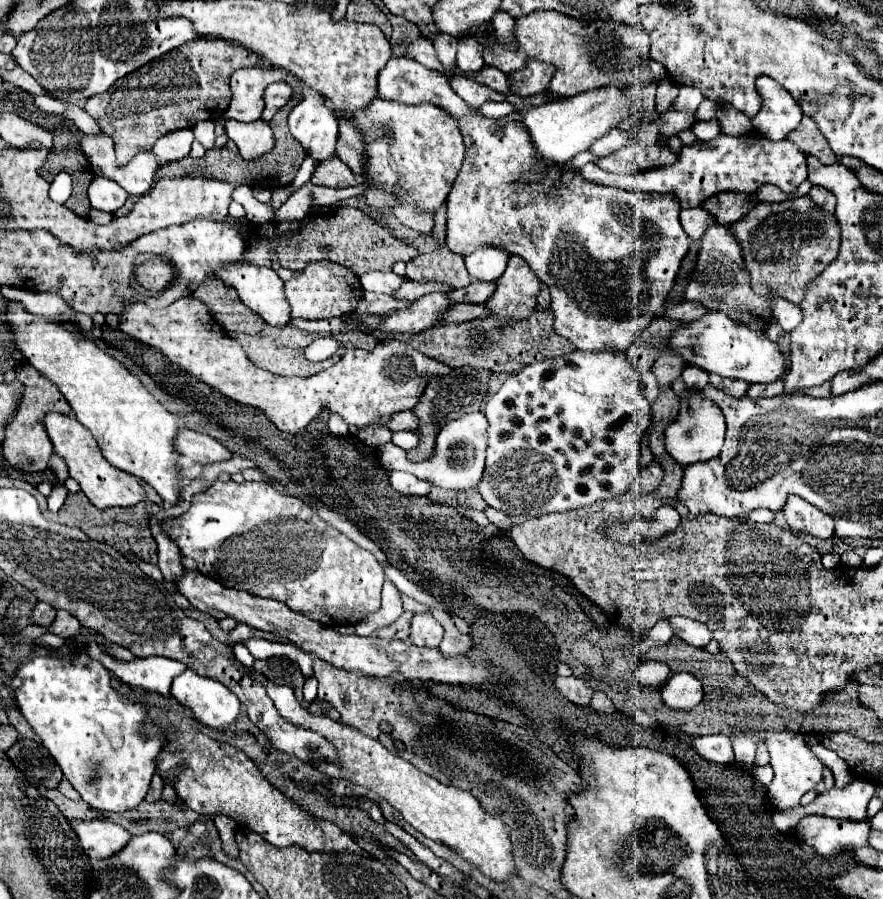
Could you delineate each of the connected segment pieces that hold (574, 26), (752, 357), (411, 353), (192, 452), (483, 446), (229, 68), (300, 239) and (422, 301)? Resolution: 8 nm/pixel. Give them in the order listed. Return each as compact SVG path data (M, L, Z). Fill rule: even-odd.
M533 12L533 14L523 16L521 20L515 22L515 36L519 40L519 50L509 50L503 44L493 44L493 46L485 48L485 52L483 52L485 64L495 66L505 74L521 70L527 58L535 58L535 60L553 64L553 66L557 66L557 74L553 76L553 80L549 84L549 92L555 92L563 98L569 98L569 96L575 96L579 92L587 92L587 90L593 90L593 88L601 88L603 84L639 84L639 86L647 86L649 80L651 80L651 72L645 66L645 62L649 60L649 42L647 42L649 36L639 26L633 28L633 26L625 26L625 24L619 24L619 22L613 22L613 20L583 22L583 20L573 20L569 16L561 16L559 12ZM637 60L643 62L641 76L633 76L633 68L635 68Z
M723 312L703 314L699 320L681 324L671 330L667 338L667 352L679 354L685 366L701 368L709 374L747 382L773 382L785 374L785 354L773 344L765 332L749 332L749 328L735 324ZM697 340L697 344L693 344ZM733 348L733 352L729 352Z
M181 298L165 310L151 310L143 302L127 304L121 326L127 336L161 350L171 362L201 378L227 398L259 408L281 432L299 432L323 410L339 414L347 424L365 426L381 416L413 410L433 374L449 374L451 366L429 358L409 344L381 340L375 350L351 350L331 368L309 378L281 378L255 366L241 344L233 340L209 314L207 306L193 298Z
M181 428L177 432L177 436L173 438L173 446L177 452L189 456L193 462L199 464L213 464L231 458L231 452L219 440L189 428Z
M473 412L473 414L465 414L459 420L449 422L437 436L437 446L435 446L435 454L419 464L411 464L405 456L405 450L401 450L395 444L385 444L379 448L379 460L381 466L385 466L385 470L405 470L415 474L417 478L423 478L439 488L447 488L447 490L469 490L473 486L477 486L477 482L481 480L483 468L485 468L485 450L487 450L487 418L483 412Z
M219 38L191 40L163 54L157 64L147 64L117 80L107 92L91 96L85 102L85 112L113 138L119 164L127 164L135 154L147 152L163 134L193 128L201 120L221 118L231 100L231 74L239 68L255 68L261 64L269 66L261 56L239 44Z
M343 206L343 208L337 208L333 212L313 212L309 216L305 216L303 220L291 220L291 222L269 222L269 224L263 224L261 226L261 244L269 244L269 248L265 250L271 250L275 248L277 256L279 256L279 262L283 268L289 268L289 270L295 270L295 272L301 272L305 270L305 266L309 266L311 262L323 262L325 258L331 260L333 264L345 264L345 268L349 268L351 272L355 272L355 276L363 276L371 270L381 270L381 272L387 272L391 270L391 266L395 262L409 262L413 258L419 256L419 250L409 246L407 242L395 238L395 234L381 222L373 220L371 216L367 216L365 212L361 212L359 208L349 208L349 206ZM329 246L331 250L329 252L323 252L323 248Z
M429 294L413 302L409 310L397 310L385 320L387 332L421 332L439 322L441 312L449 308L447 296Z

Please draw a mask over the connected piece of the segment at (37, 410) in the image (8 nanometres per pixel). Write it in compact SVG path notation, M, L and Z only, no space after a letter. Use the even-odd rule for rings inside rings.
M23 364L21 368L17 368L17 380L25 384L25 392L23 392L15 418L7 424L5 440L3 440L3 454L9 460L9 464L21 472L41 472L47 468L47 462L53 454L53 444L43 426L45 416L53 410L53 406L61 406L61 414L65 410L65 416L73 416L73 410L63 398L63 394L59 392L59 388L45 376L41 378L41 374L35 372L29 364Z

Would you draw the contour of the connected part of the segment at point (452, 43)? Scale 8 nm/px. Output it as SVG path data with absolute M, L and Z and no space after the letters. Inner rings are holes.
M439 34L435 38L435 48L439 54L439 60L443 62L443 66L447 66L449 70L455 66L455 54L457 54L457 40L449 34Z

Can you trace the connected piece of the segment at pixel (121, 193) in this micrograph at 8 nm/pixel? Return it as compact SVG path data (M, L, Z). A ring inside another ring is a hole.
M99 176L89 186L91 208L101 210L101 212L113 214L115 210L119 210L125 204L127 196L129 194L119 184L115 184L113 180L103 180Z

